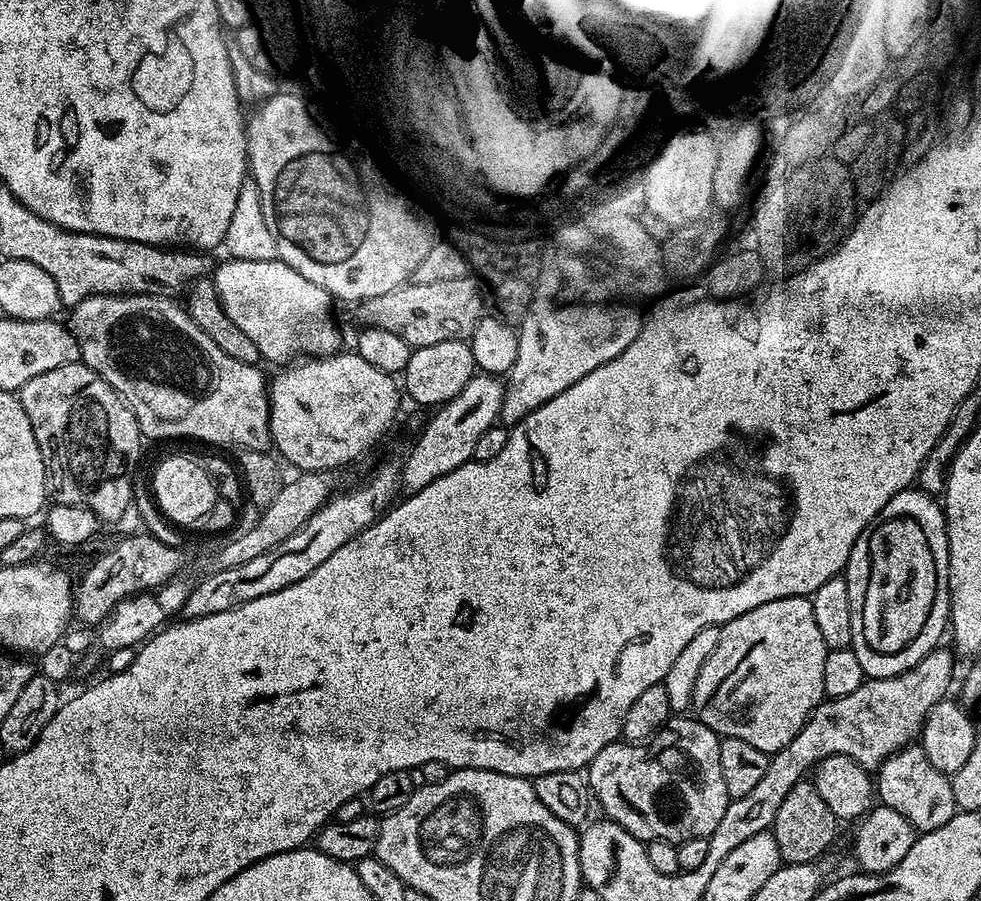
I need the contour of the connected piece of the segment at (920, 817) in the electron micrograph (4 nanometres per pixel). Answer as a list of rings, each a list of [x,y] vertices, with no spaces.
[[[919,746],[903,748],[884,760],[874,776],[874,792],[879,803],[890,806],[890,810],[898,810],[906,822],[916,827],[917,833],[946,826],[958,811],[951,779],[930,766],[930,758],[926,758],[924,749]]]

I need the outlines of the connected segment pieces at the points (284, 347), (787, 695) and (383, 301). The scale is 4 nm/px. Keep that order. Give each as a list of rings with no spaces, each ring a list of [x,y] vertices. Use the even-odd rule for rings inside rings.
[[[225,259],[225,264],[215,265],[210,276],[210,283],[215,291],[216,299],[219,300],[226,318],[230,320],[242,332],[254,346],[258,346],[261,357],[265,361],[284,366],[289,362],[301,359],[302,354],[308,358],[322,356],[335,356],[341,351],[340,332],[332,321],[333,297],[320,286],[314,286],[302,274],[284,262],[279,260],[263,260],[262,262],[250,262],[249,260]]]
[[[791,596],[774,602],[766,602],[754,610],[734,618],[729,624],[720,628],[720,642],[699,674],[699,682],[696,684],[693,696],[695,719],[703,722],[710,730],[714,730],[716,735],[721,738],[725,736],[742,738],[742,742],[750,742],[750,746],[758,746],[758,750],[763,752],[769,754],[783,753],[787,749],[788,743],[800,733],[802,726],[812,717],[812,711],[825,699],[824,675],[826,674],[826,658],[829,651],[830,649],[826,646],[826,642],[822,642],[822,633],[818,631],[818,622],[814,620],[814,606],[809,597]]]
[[[472,278],[430,284],[412,282],[378,298],[359,301],[355,308],[356,320],[360,326],[398,334],[398,338],[402,338],[402,342],[406,342],[411,348],[435,346],[438,342],[451,340],[471,341],[474,330],[485,315],[480,288]]]

